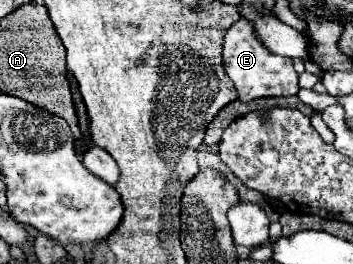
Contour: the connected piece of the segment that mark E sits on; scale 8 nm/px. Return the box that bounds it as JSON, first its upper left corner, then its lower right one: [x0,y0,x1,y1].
[222,18,298,102]

